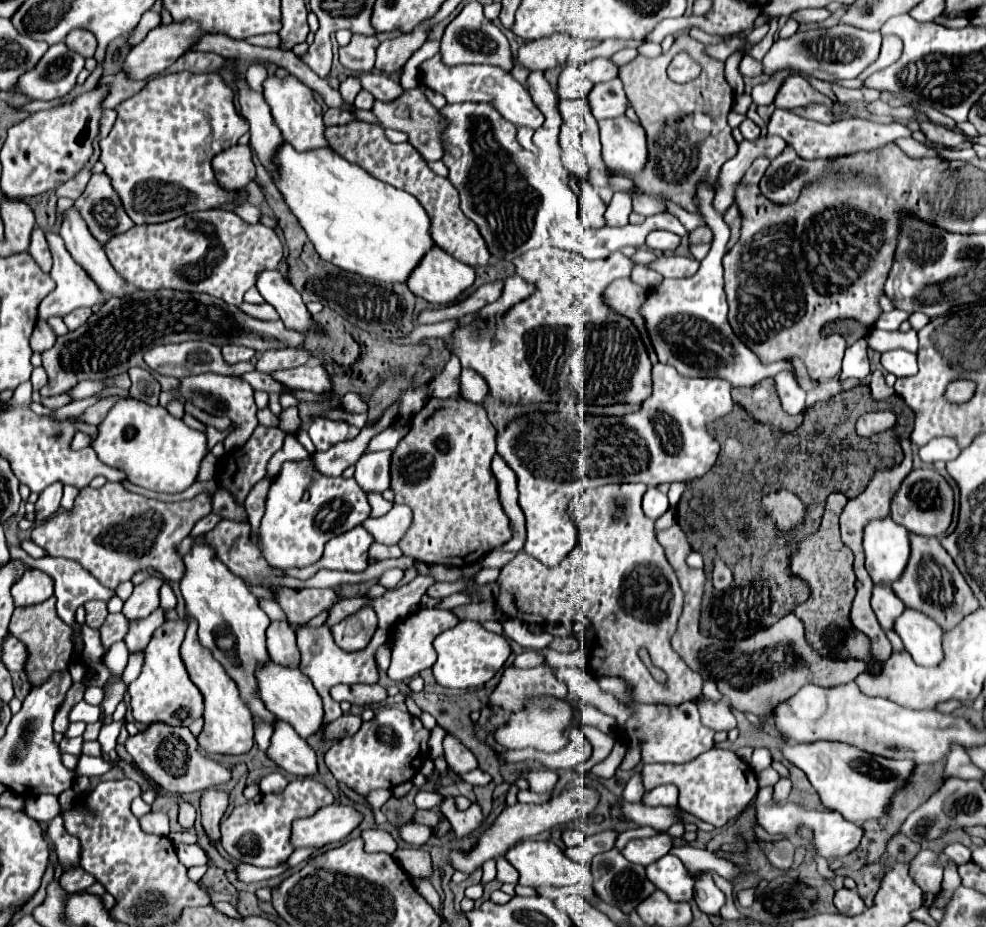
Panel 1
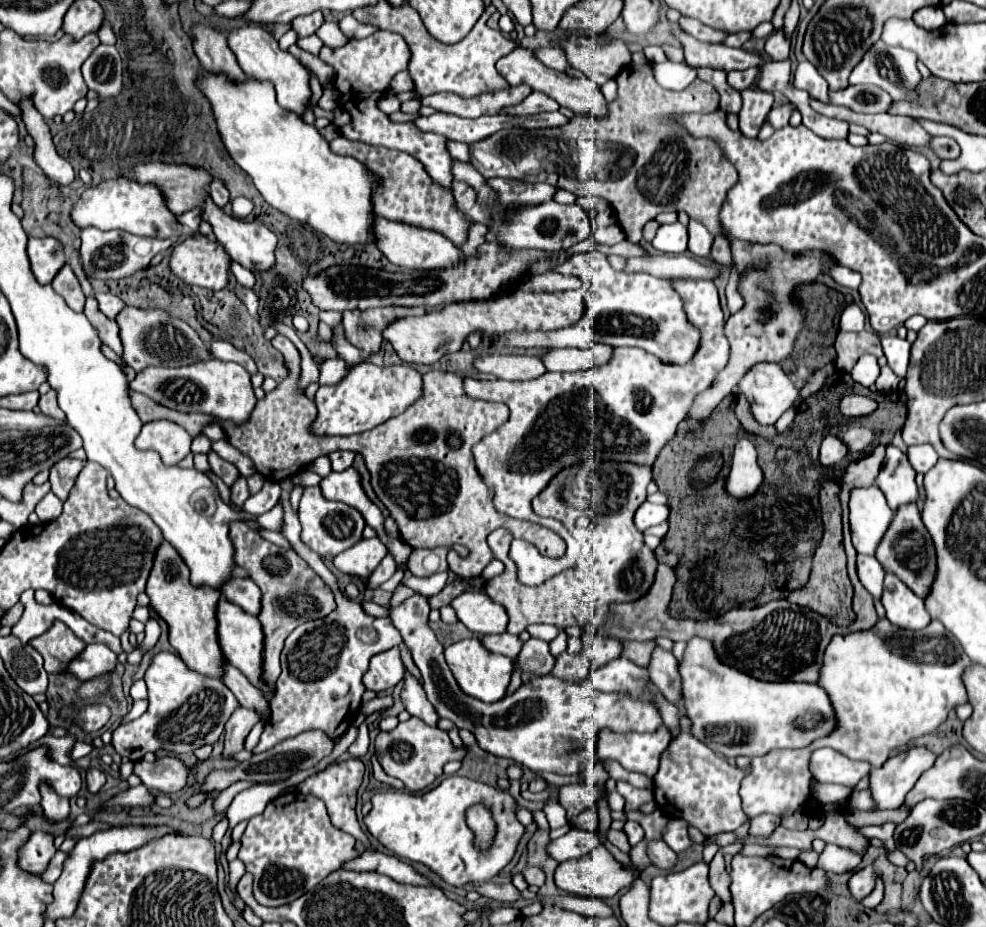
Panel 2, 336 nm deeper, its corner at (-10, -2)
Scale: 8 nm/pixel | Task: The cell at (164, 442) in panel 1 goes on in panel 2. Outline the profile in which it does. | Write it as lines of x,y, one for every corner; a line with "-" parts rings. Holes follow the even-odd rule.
172,421
144,423
136,439
138,449
152,449
160,453
164,465
178,465
178,461
190,455
190,443
192,435

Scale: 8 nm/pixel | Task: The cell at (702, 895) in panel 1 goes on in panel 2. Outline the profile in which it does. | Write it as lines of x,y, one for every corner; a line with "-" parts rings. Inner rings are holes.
652,841
648,847
648,857
652,859
652,863
660,869
674,869
676,865
676,853
664,843
664,841

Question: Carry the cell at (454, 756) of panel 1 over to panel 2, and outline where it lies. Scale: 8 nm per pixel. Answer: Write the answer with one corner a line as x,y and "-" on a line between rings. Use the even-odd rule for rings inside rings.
410,673
404,675
402,703
406,705
406,711
408,711
410,715
420,717
420,719
422,719
426,725
430,725
430,727
438,727
440,717
436,715
432,703
428,703
424,687
422,687
422,685
420,685
420,683
410,675

